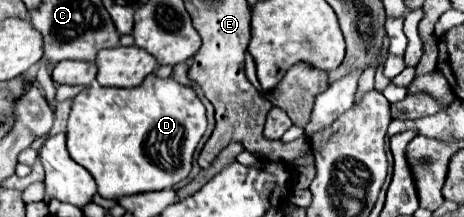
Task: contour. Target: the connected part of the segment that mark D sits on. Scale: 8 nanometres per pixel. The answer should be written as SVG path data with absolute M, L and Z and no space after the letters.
M150 74L136 88L104 88L100 84L92 84L80 92L72 102L68 118L68 152L74 162L94 176L100 196L118 200L122 196L166 190L188 178L192 170L192 154L204 132L206 108L198 100L196 92L172 78L158 78Z

